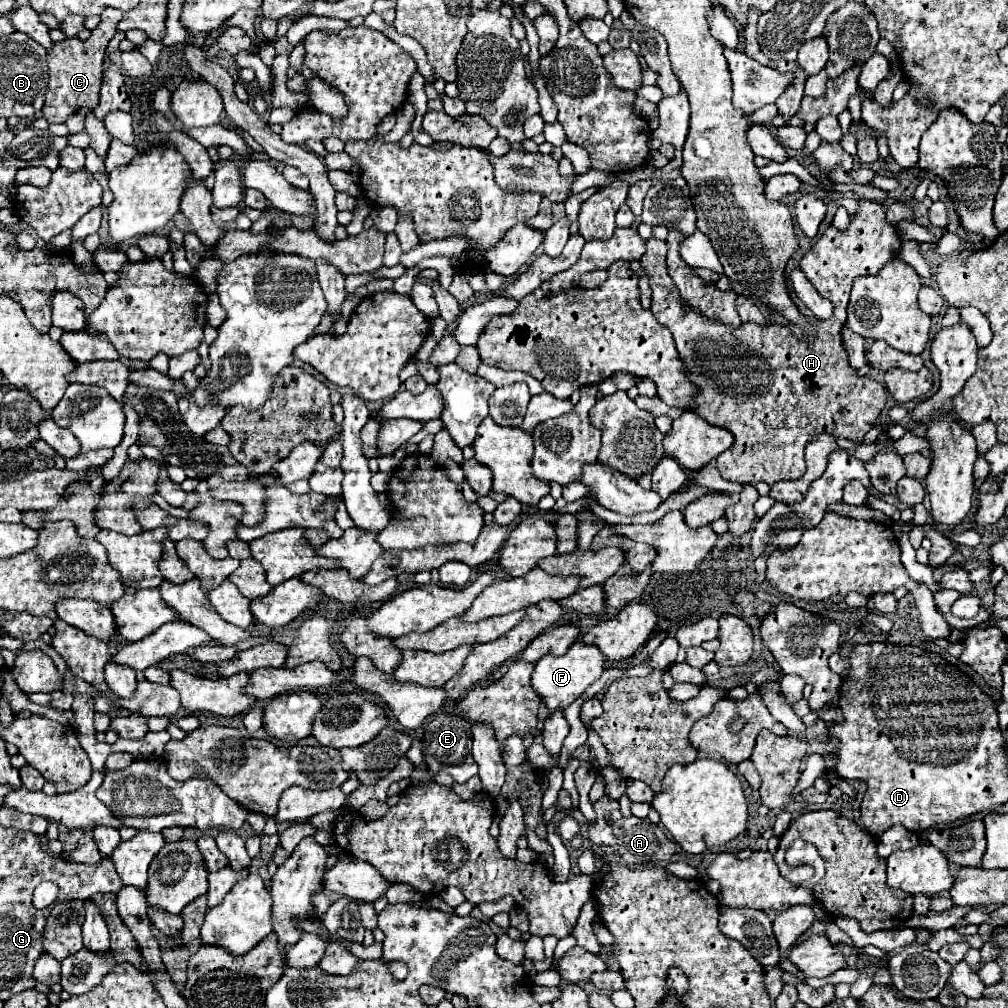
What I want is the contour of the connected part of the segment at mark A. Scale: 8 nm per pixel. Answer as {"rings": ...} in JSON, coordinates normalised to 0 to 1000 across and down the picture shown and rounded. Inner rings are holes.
{"rings":[[[597,790],[595,794],[591,794],[587,798],[589,806],[591,806],[591,813],[583,817],[583,833],[597,841],[597,839],[605,839],[607,845],[615,851],[619,851],[619,855],[623,859],[627,857],[651,857],[651,855],[665,855],[667,847],[671,845],[671,835],[661,827],[661,823],[655,817],[645,815],[643,812],[631,812],[631,810],[619,810],[615,806],[615,798],[613,794],[605,792],[605,790]]]}

